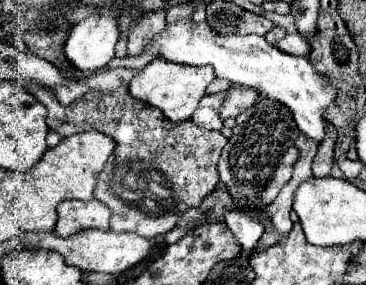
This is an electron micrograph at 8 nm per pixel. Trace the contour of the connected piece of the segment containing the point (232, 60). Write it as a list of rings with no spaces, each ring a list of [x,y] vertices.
[[[184,19],[168,23],[166,29],[152,39],[152,43],[156,43],[156,47],[160,49],[160,57],[168,61],[184,65],[212,65],[216,77],[224,77],[238,85],[256,87],[260,95],[284,103],[292,111],[298,129],[308,139],[320,143],[326,137],[324,113],[336,101],[338,89],[328,81],[328,77],[320,75],[306,57],[286,55],[278,47],[268,45],[266,39],[260,35],[222,37],[214,33],[206,21],[196,25],[194,21],[184,21]]]

